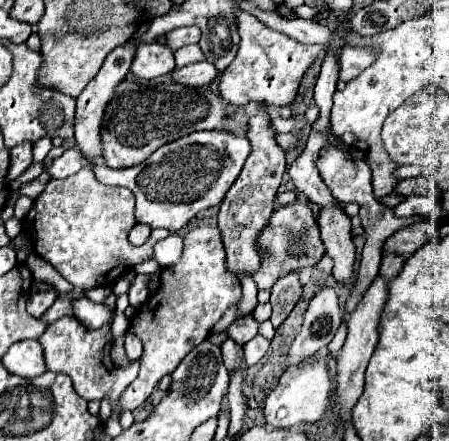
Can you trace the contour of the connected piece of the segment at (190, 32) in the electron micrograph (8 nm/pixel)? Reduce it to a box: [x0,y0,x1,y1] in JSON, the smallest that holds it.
[165,27,201,52]

